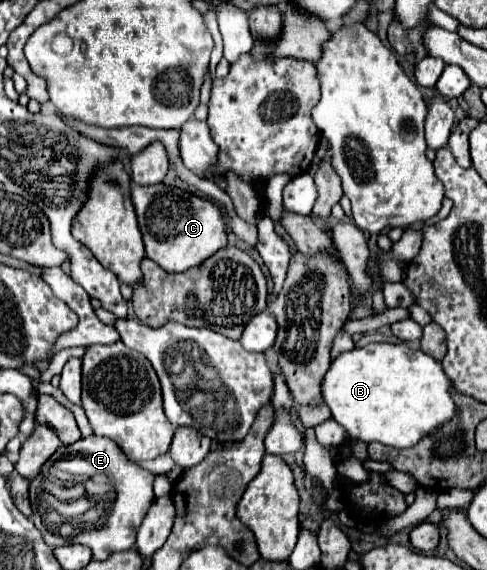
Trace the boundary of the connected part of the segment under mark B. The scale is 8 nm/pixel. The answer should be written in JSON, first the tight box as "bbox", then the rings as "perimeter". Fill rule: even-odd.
{"bbox":[321,343,455,449],"perimeter":[[[369,343],[365,347],[345,351],[331,361],[321,381],[321,397],[329,405],[331,417],[343,425],[353,439],[365,443],[379,441],[397,449],[417,445],[423,435],[431,433],[437,425],[441,425],[441,421],[449,421],[449,417],[453,417],[455,405],[449,397],[449,389],[451,381],[445,377],[441,363],[407,343]]]}

